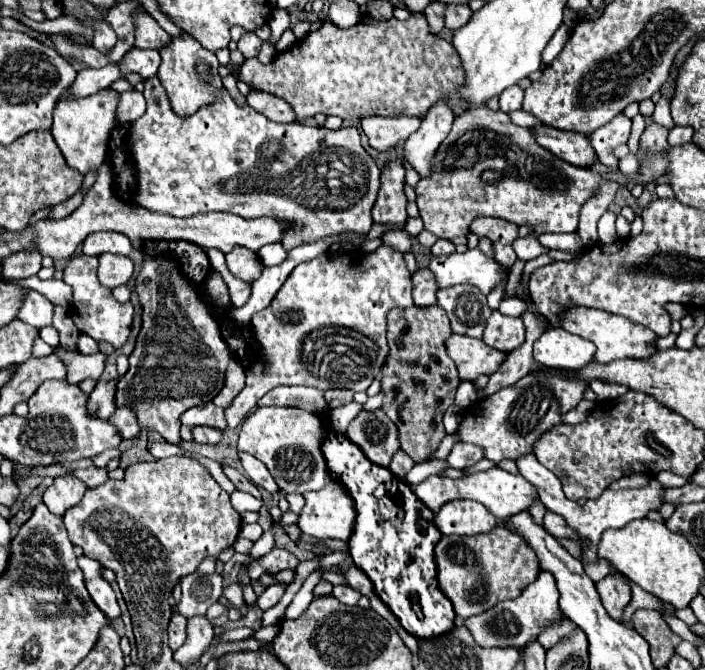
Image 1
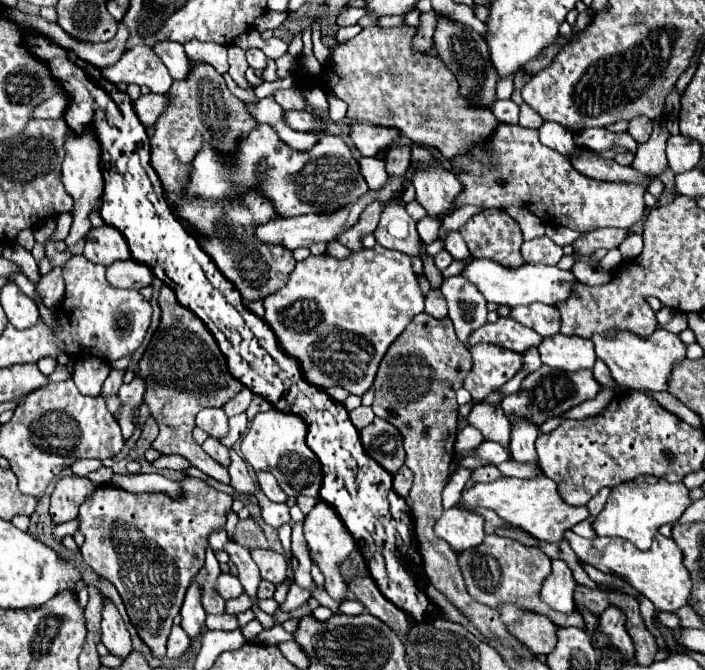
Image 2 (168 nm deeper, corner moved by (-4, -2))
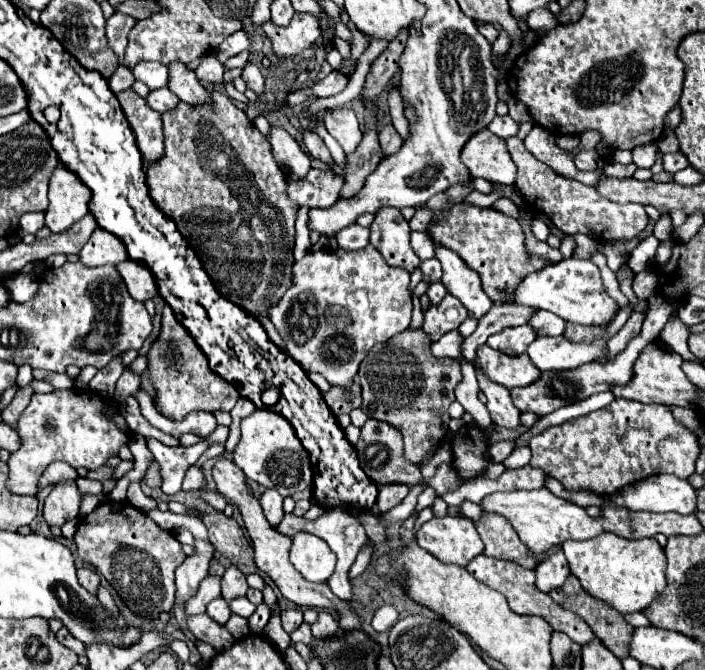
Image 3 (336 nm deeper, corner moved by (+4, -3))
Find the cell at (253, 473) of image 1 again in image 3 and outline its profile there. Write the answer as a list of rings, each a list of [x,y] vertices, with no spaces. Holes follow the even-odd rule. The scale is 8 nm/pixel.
[[[266,490],[260,498],[260,504],[262,504],[262,510],[264,510],[264,516],[266,520],[270,522],[272,528],[276,528],[282,518],[284,518],[284,510],[282,510],[282,496],[278,492],[272,492],[272,490]]]

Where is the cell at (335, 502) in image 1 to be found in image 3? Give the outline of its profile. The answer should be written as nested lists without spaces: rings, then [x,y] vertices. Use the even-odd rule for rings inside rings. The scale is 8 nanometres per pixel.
[[[300,532],[294,536],[294,544],[290,550],[290,562],[306,580],[328,580],[336,566],[336,554],[330,546],[314,536]]]

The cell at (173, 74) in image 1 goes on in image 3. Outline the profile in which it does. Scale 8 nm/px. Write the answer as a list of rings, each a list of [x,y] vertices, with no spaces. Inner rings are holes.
[[[212,92],[212,98],[212,106],[192,108],[190,104],[180,102],[172,112],[162,116],[166,152],[160,162],[146,170],[148,194],[152,202],[174,220],[178,232],[194,248],[220,296],[252,316],[268,318],[268,310],[276,306],[292,286],[292,248],[298,204],[286,194],[286,178],[272,156],[270,142],[228,96]]]

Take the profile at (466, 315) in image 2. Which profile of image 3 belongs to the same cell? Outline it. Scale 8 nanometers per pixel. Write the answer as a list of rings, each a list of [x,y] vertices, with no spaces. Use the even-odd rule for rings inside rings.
[[[442,282],[440,284],[432,284],[426,292],[426,296],[430,298],[430,304],[432,306],[438,306],[442,302],[442,298],[446,296],[446,288],[442,288]]]

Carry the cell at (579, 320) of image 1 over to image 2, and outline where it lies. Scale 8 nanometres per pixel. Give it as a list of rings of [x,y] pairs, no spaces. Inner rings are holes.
[[[658,329],[648,337],[638,337],[632,331],[614,331],[612,335],[592,335],[592,343],[596,345],[596,355],[602,359],[616,383],[626,389],[652,389],[652,391],[666,391],[666,383],[670,371],[676,361],[686,357],[686,345],[678,339],[678,335]]]

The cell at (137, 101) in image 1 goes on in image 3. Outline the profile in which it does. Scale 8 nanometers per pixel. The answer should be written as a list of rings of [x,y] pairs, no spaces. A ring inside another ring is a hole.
[[[160,88],[160,90],[152,90],[148,94],[146,102],[156,112],[168,112],[168,110],[174,110],[180,100],[178,100],[178,96],[170,88]]]

